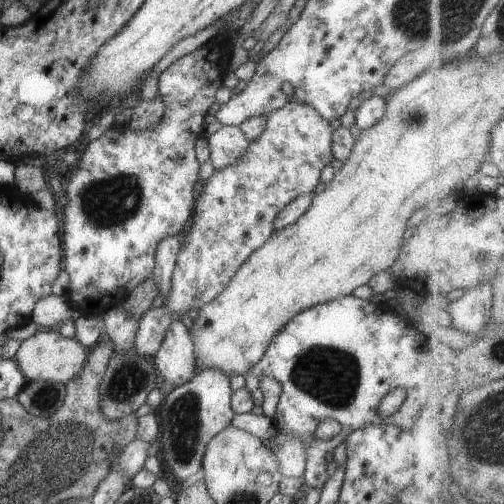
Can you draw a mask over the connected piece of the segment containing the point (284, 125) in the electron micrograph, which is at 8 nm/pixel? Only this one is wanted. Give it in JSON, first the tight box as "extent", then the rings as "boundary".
{"extent":[132,102,333,358],"boundary":[[[288,102],[279,110],[267,116],[264,132],[250,141],[246,152],[222,170],[214,170],[211,178],[206,180],[206,186],[200,198],[194,202],[193,216],[182,233],[178,258],[172,272],[172,290],[168,298],[156,308],[151,308],[142,316],[138,324],[138,332],[134,336],[132,350],[138,358],[153,358],[160,348],[168,326],[190,309],[198,310],[202,304],[214,300],[228,286],[230,278],[238,272],[242,262],[265,244],[275,232],[274,220],[294,198],[302,194],[314,192],[320,182],[322,169],[331,164],[333,158],[333,131],[330,121],[324,120],[310,104]]]}

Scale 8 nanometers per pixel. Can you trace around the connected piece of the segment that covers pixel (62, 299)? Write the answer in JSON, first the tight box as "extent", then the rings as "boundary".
{"extent":[31,294,82,329],"boundary":[[[48,294],[42,296],[32,310],[31,321],[40,328],[51,329],[58,328],[66,318],[72,318],[76,321],[82,316],[78,310],[74,310],[68,302],[67,296],[58,296]]]}

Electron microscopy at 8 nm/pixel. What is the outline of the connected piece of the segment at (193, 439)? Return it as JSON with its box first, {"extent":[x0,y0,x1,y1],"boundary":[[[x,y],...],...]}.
{"extent":[158,368,236,484],"boundary":[[[204,368],[189,381],[174,387],[163,398],[158,411],[161,444],[161,460],[168,466],[176,484],[186,481],[202,468],[208,442],[224,428],[231,426],[236,412],[232,410],[231,397],[234,389],[228,376],[218,368]]]}

